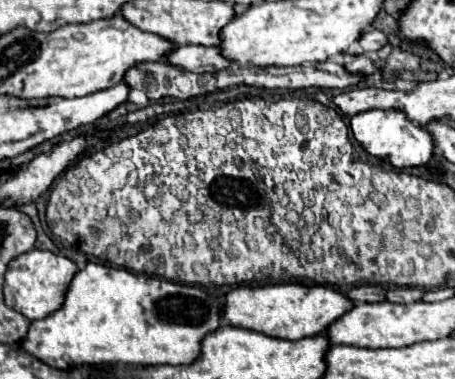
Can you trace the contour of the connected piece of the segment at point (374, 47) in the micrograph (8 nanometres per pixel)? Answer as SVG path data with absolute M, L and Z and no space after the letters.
M367 30L367 34L359 38L359 44L365 52L377 52L387 44L387 34L381 30Z

